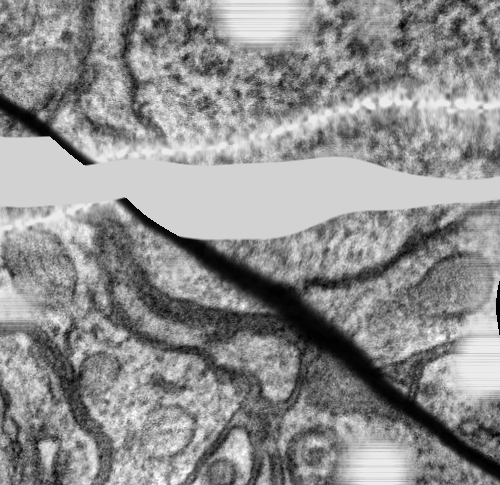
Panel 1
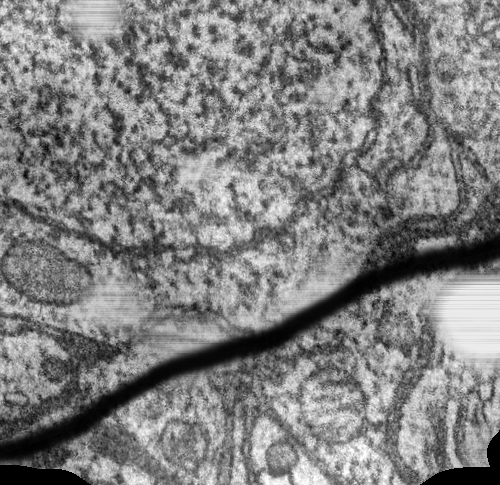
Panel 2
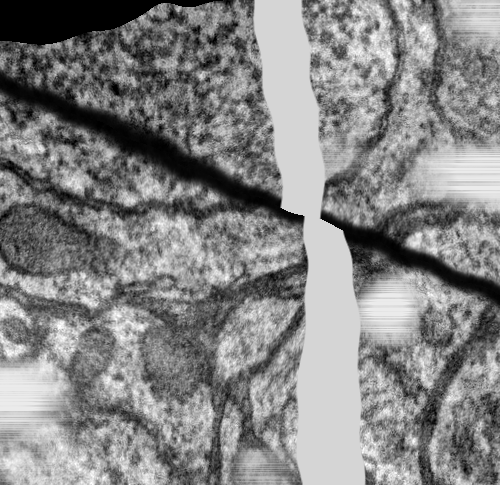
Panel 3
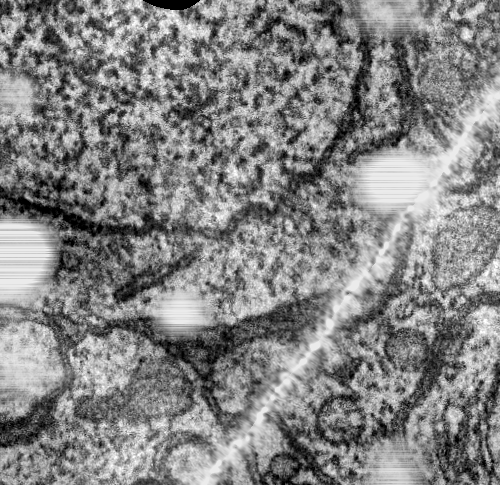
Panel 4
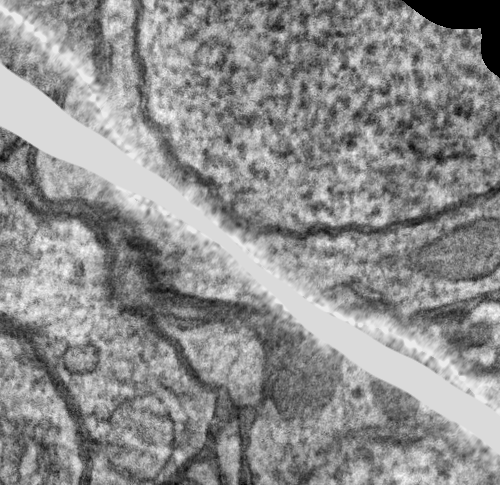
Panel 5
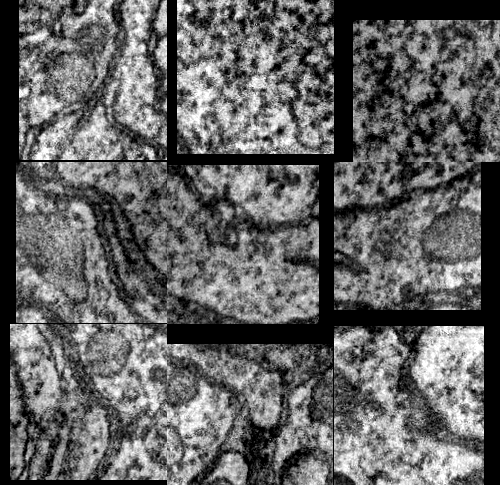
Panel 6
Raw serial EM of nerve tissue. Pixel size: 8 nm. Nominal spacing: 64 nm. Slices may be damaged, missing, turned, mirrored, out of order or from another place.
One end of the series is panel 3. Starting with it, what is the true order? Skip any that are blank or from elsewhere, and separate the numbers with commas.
3, 5, 2, 1, 4, 6

